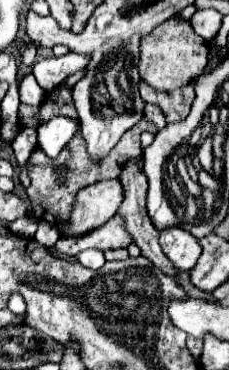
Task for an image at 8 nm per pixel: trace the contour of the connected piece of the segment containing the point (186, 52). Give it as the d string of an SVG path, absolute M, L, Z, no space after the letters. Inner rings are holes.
M170 18L156 26L150 34L140 40L140 58L138 72L140 76L158 90L176 90L190 84L208 61L208 46L206 42L192 30L188 20ZM196 56L196 58L194 58Z

